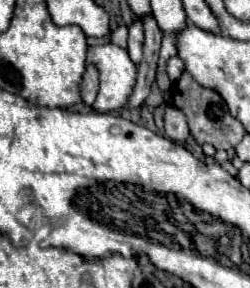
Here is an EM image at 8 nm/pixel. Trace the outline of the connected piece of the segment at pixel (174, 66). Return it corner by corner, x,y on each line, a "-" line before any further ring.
171,57
171,59
169,59
169,63
167,63
167,75
169,75
171,83
175,83
175,81
181,77
183,69
185,69
185,65
181,63
179,57

